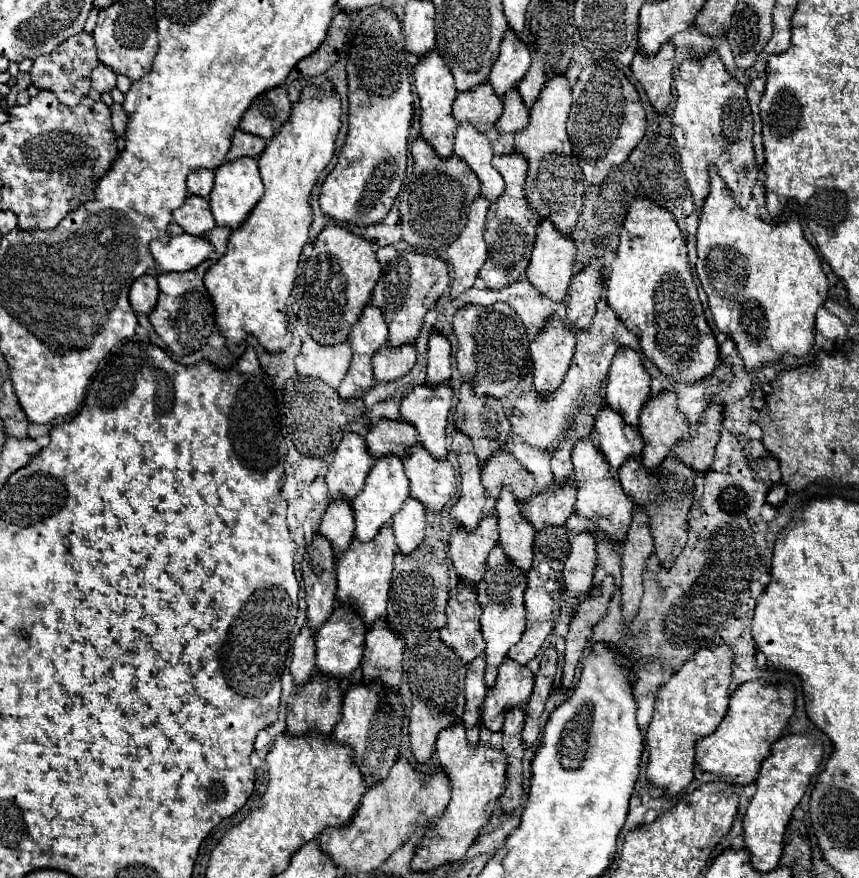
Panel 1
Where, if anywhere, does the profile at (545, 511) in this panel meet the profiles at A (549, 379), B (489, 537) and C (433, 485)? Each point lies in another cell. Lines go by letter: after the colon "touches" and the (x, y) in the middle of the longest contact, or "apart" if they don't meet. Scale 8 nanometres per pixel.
A: apart
B: apart
C: apart

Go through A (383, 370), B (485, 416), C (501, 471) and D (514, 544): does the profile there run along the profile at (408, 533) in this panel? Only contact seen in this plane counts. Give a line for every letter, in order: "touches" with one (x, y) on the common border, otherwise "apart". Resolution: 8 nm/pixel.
A: apart
B: apart
C: apart
D: apart

